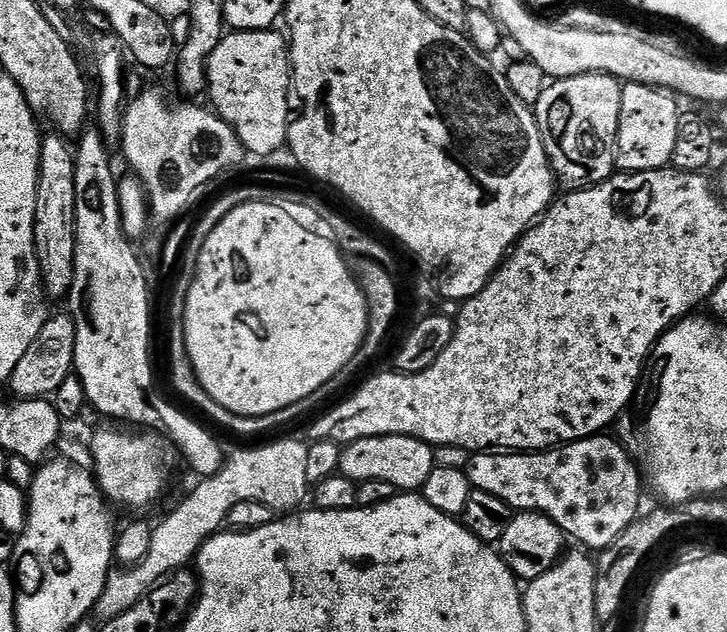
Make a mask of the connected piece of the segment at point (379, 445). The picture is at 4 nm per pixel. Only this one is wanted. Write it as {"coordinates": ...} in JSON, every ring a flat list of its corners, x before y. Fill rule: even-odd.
{"coordinates":[[371,436,356,440,341,451,339,471,357,482,381,480,393,484,396,490,420,490,433,467,433,449,423,440,414,436]]}

